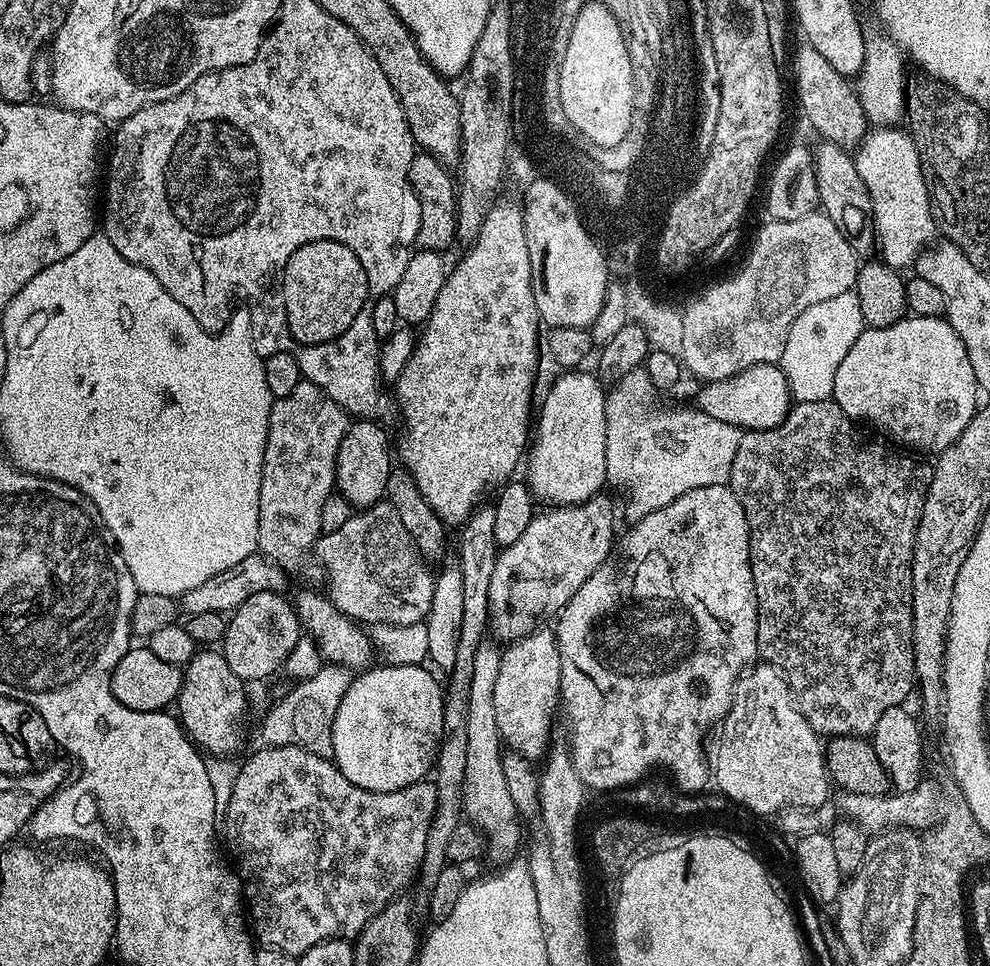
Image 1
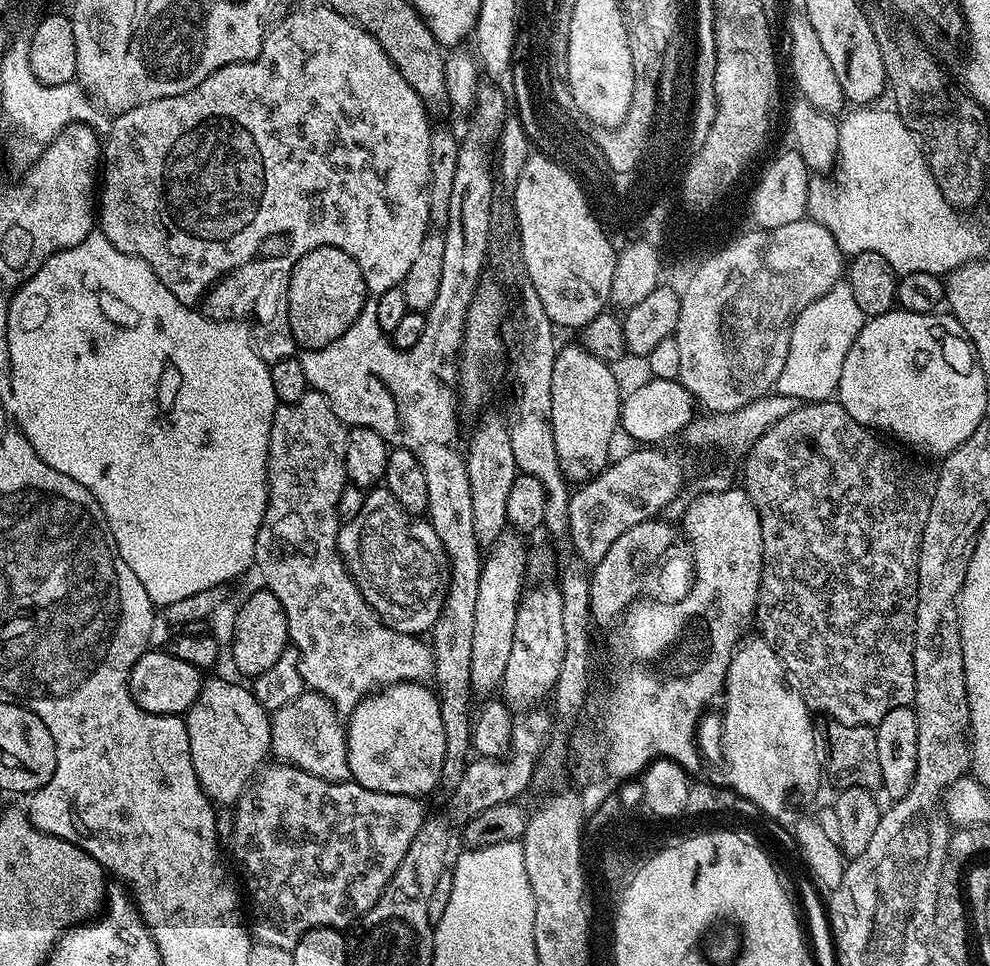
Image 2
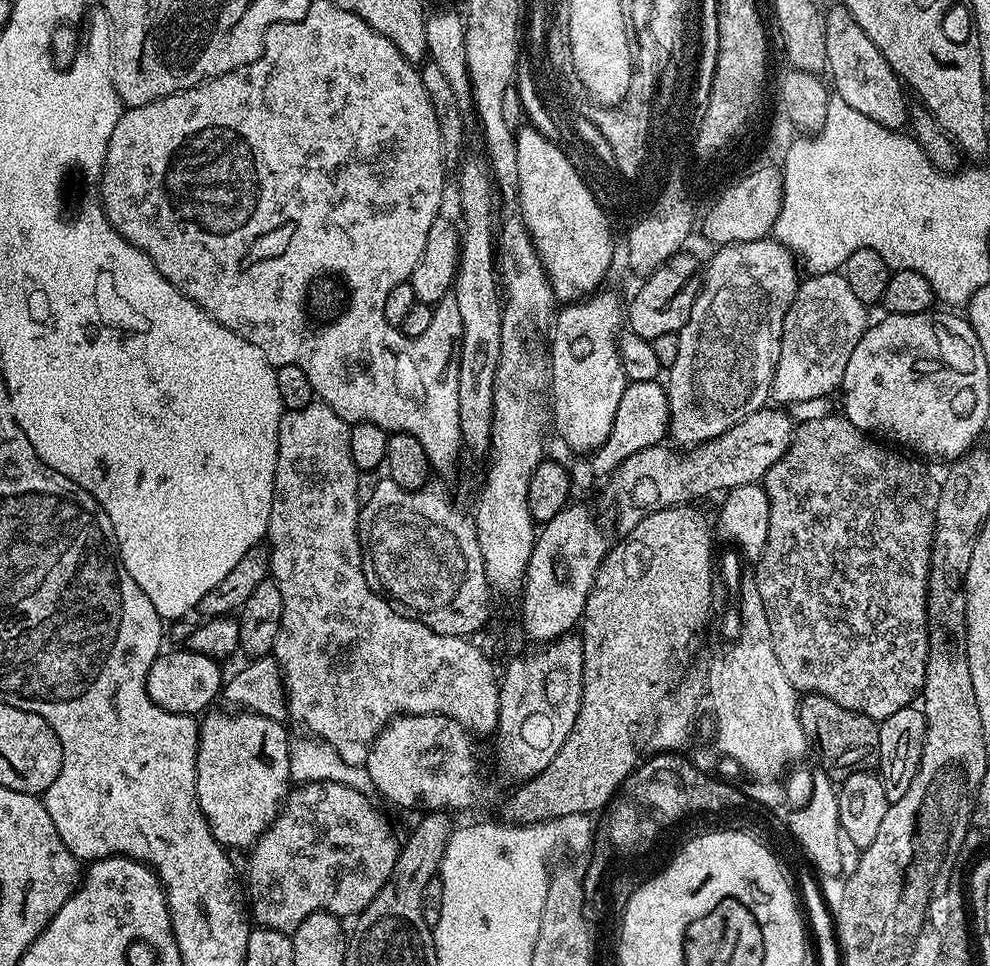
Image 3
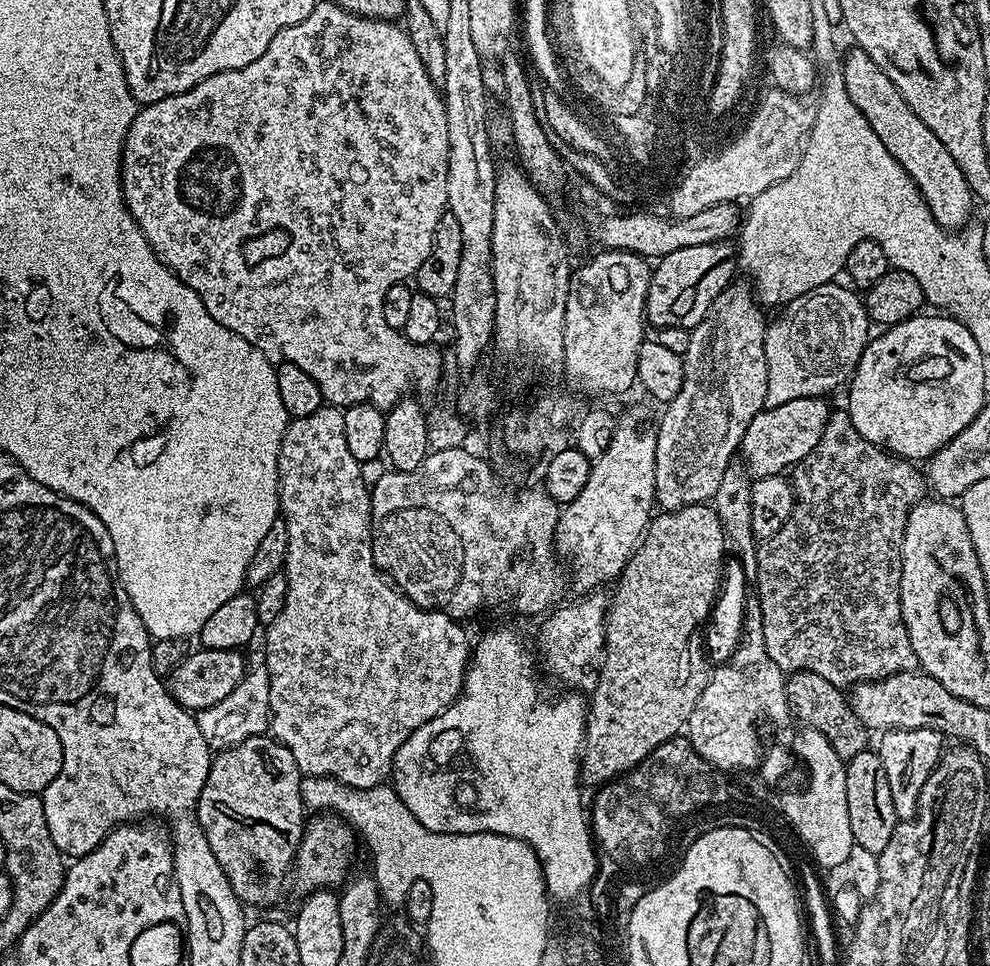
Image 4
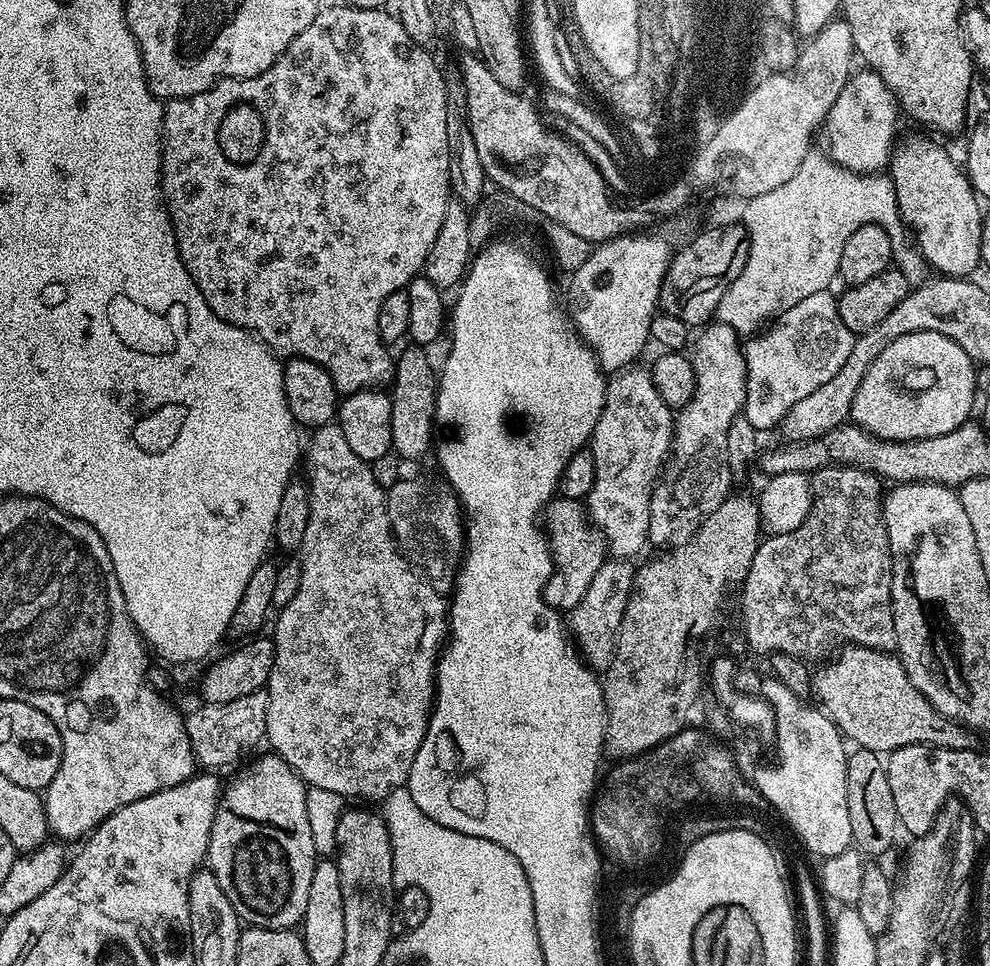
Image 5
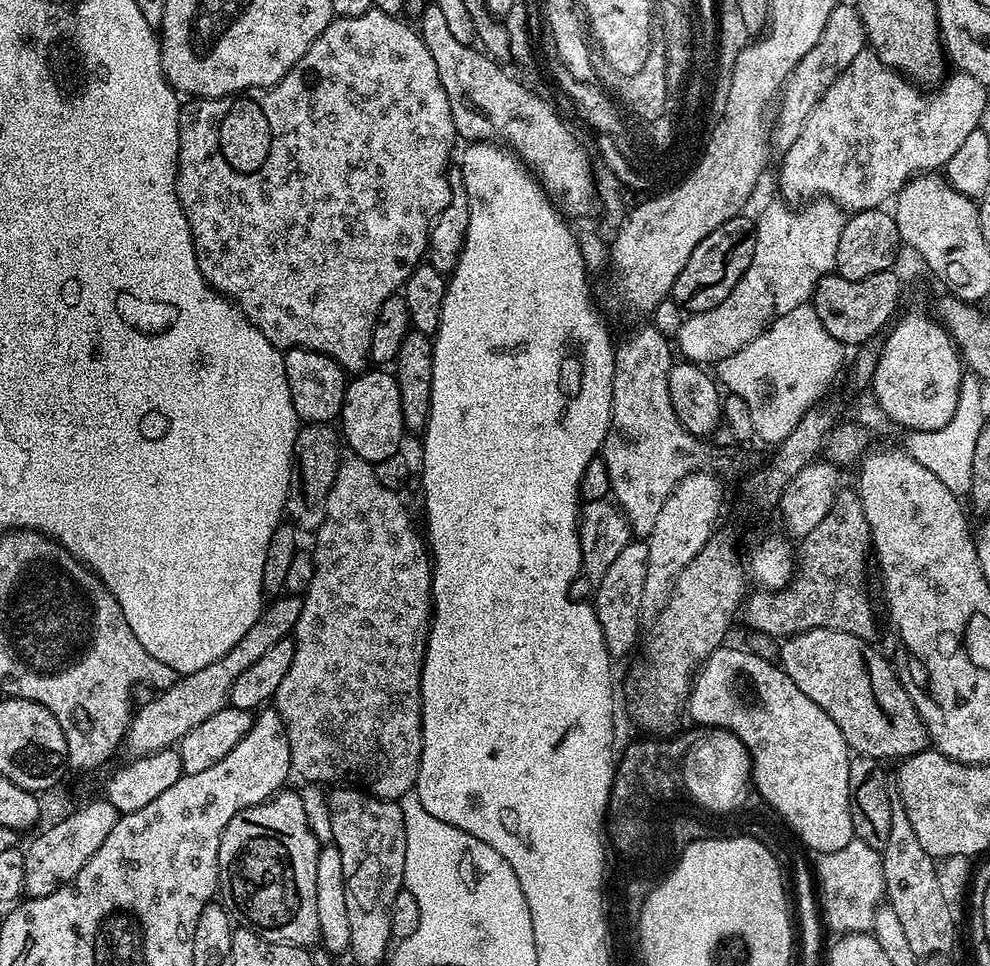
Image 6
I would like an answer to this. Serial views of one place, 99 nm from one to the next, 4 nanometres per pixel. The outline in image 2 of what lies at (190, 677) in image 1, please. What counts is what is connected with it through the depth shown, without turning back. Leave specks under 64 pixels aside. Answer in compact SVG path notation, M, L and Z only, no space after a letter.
M205 679L198 698L188 708L186 723L194 772L204 793L213 805L235 805L269 759L272 718L268 709L260 705L251 687L243 688L232 680Z

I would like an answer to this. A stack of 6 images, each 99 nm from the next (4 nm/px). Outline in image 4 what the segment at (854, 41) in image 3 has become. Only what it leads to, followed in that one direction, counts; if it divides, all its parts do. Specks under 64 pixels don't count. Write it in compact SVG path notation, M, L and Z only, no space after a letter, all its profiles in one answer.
M853 47L852 53L848 57L843 57L842 71L844 74L844 89L846 94L850 94L850 102L858 106L858 110L870 122L874 134L894 154L894 158L910 174L910 178L918 186L926 206L930 206L930 214L949 230L959 229L969 223L968 211L974 205L974 197L962 170L958 170L958 162L950 158L946 146L942 146L942 141L938 139L938 134L910 110L910 105L906 103L906 98L898 94L898 86L874 66L874 58L866 54L862 49Z

